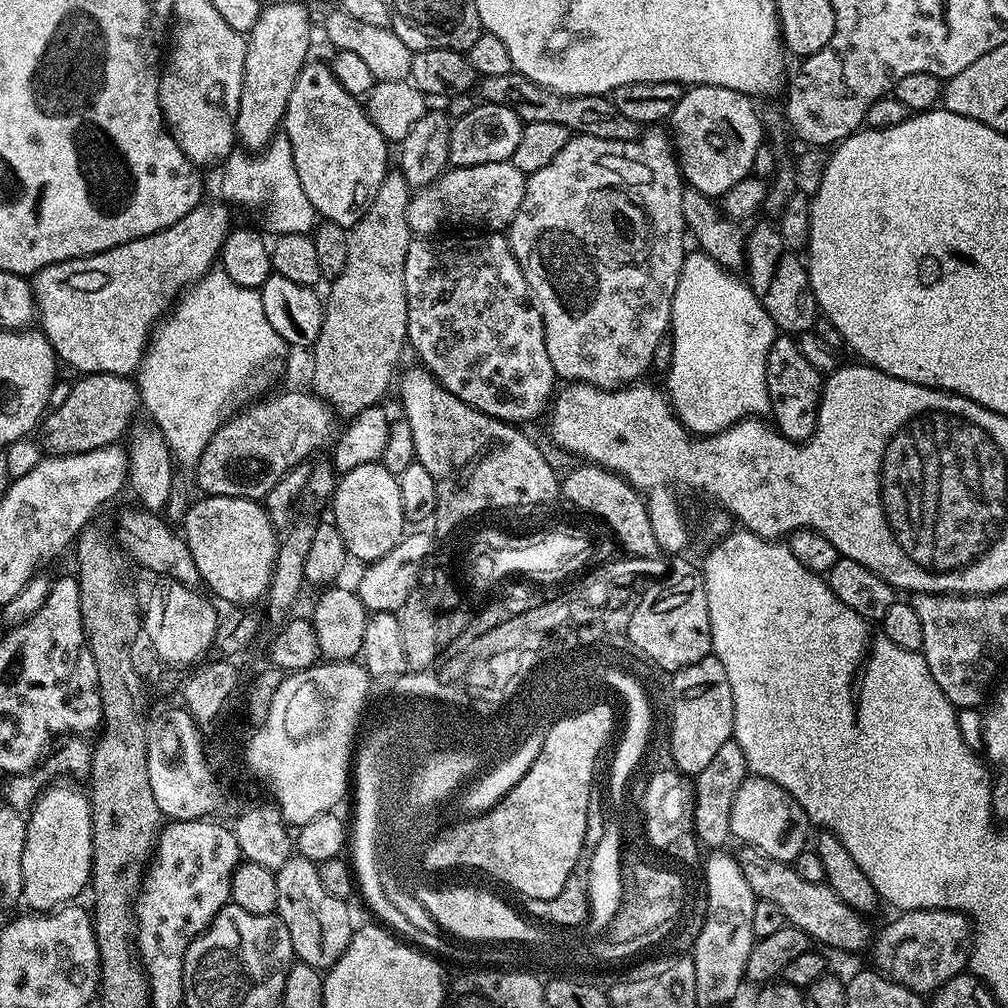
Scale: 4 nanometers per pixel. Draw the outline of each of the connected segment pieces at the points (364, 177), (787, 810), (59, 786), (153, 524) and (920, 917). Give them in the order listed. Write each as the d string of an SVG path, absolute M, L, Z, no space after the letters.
M309 62L298 74L286 106L282 132L287 136L299 181L314 210L345 230L370 210L382 178L390 171L389 141L368 117L368 109L334 78L327 63Z
M749 775L738 786L738 794L734 794L734 806L730 806L730 830L741 845L757 848L783 864L791 865L800 852L805 851L808 840L810 821L804 808L789 792L782 790L778 782L770 782L770 778Z
M52 782L43 789L41 795L36 797L36 803L32 805L30 811L27 813L26 819L28 822L28 829L26 830L26 846L22 850L22 900L23 903L28 903L33 913L43 914L51 912L69 902L77 899L76 895L80 891L89 887L92 879L92 801L89 793L84 792L79 788L79 783L76 782Z
M132 506L129 512L124 512L116 520L115 539L129 561L141 564L152 572L157 572L160 578L177 580L187 588L199 589L202 581L198 574L198 566L194 566L194 554L190 554L190 546L186 546L183 535L176 532L159 515L153 514L139 506Z
M928 909L910 911L897 915L882 932L873 939L870 953L874 956L873 964L879 971L887 974L897 984L906 985L912 992L930 994L967 967L969 948L971 947L972 927L968 917L956 911Z

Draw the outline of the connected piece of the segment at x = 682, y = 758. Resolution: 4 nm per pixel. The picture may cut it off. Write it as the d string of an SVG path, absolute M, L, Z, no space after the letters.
M714 654L682 670L671 673L671 763L678 772L694 778L713 760L714 754L727 740L733 739L734 694L730 690L730 678L726 678L726 666Z

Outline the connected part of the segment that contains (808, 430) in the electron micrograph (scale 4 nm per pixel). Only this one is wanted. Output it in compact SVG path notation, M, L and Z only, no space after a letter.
M777 335L776 341L770 346L770 354L766 358L766 386L772 407L770 416L776 431L788 440L808 440L816 431L816 409L820 407L822 373L810 366L810 362L806 362L799 343L791 335Z

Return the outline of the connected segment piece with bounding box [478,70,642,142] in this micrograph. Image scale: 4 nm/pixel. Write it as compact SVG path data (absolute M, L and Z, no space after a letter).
M515 70L510 74L479 77L478 96L485 104L501 104L514 110L521 121L558 122L558 126L566 126L569 133L578 136L626 142L637 139L642 132L641 125L636 124L634 118L626 118L626 114L621 114L608 96L563 96L546 86L538 86L538 82Z

